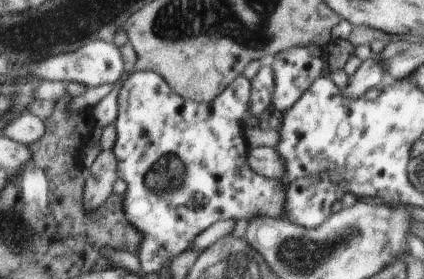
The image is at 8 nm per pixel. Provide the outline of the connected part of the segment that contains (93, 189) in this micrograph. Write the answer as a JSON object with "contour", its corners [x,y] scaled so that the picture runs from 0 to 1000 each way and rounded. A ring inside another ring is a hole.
{"contour":[[[238,534],[231,566],[200,620],[193,738],[203,760],[217,760],[283,677],[285,642],[278,638],[278,573],[269,538]]]}

